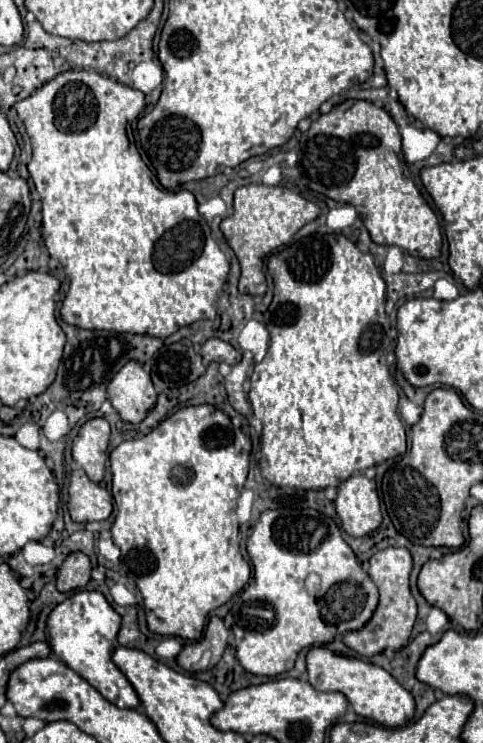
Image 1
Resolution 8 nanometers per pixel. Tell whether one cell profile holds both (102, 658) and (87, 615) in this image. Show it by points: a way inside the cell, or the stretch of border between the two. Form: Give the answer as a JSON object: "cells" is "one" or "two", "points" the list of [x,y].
{"cells":"one","points":[[84,638],[96,618]]}

